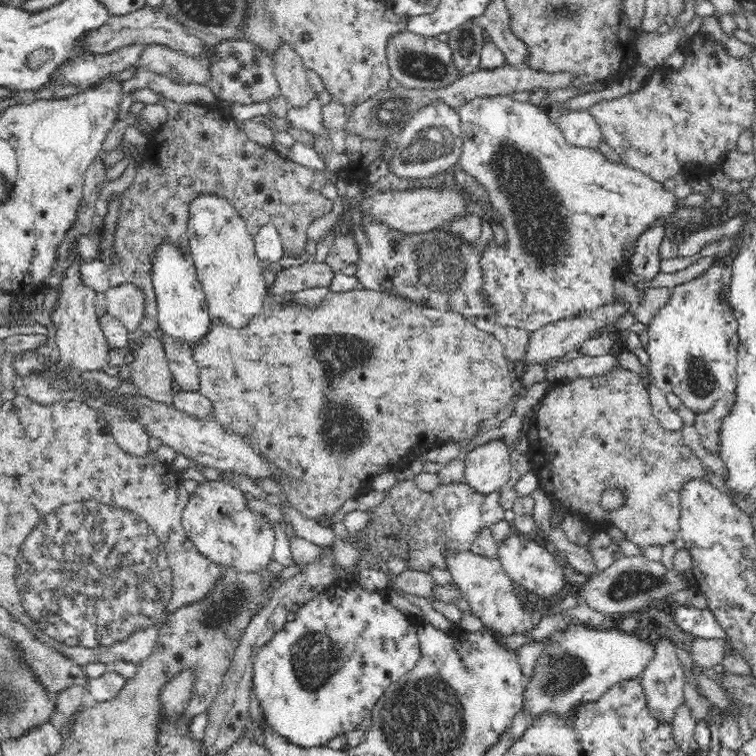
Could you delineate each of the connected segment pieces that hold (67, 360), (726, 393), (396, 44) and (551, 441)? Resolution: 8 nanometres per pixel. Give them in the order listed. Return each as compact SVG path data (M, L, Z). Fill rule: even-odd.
M77 266L68 267L68 277L61 283L59 307L51 316L56 325L55 351L64 365L74 368L78 372L104 372L110 363L111 347L101 328L101 320L96 314L94 306L96 292L88 286L84 286L77 277Z
M718 262L698 278L674 287L672 300L660 310L650 324L650 337L645 344L649 355L649 370L655 386L664 394L675 394L682 404L700 414L712 409L723 397L733 397L738 389L737 351L739 327L732 308L721 298L722 285L731 282L730 270Z
M404 34L402 38L390 42L390 72L400 80L401 86L420 90L442 90L463 77L456 68L452 46L448 42L441 42L437 38L420 38L413 34Z
M618 370L618 372L612 372L608 376L578 377L570 380L555 380L550 383L551 385L548 387L546 394L544 394L544 398L542 398L529 416L530 428L526 434L529 442L529 449L526 455L530 457L532 465L530 472L537 476L539 488L556 504L560 504L567 513L576 514L580 520L584 521L585 526L589 528L590 532L606 530L609 526L620 528L627 539L632 540L635 545L643 549L648 546L664 546L673 542L674 538L678 536L678 532L681 531L681 498L685 484L690 482L690 480L706 480L710 482L710 476L706 477L706 468L684 444L680 431L670 432L669 430L664 430L660 426L659 421L652 415L649 388L635 374L626 370ZM608 487L621 488L624 496L626 496L625 504L616 511L606 511L600 503L601 494Z

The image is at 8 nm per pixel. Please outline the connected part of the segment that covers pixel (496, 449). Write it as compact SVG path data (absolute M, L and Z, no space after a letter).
M497 440L483 445L473 445L464 454L462 483L482 496L499 492L510 482L510 454Z

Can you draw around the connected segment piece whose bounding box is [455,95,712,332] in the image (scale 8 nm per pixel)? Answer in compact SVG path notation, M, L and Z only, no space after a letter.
M498 96L498 98L476 98L470 104L464 104L458 109L461 118L461 147L460 154L455 162L459 175L465 180L476 182L484 192L486 192L491 208L496 212L496 216L500 218L500 226L504 232L504 238L500 239L496 234L492 234L488 238L488 242L478 250L478 262L475 268L479 270L479 292L480 298L484 300L487 314L481 317L483 320L494 324L496 327L509 328L516 327L534 332L542 329L548 324L561 322L564 320L574 320L580 318L592 310L600 310L604 306L612 306L617 303L616 288L614 282L616 277L621 273L627 272L628 266L632 260L632 256L636 254L636 242L640 240L640 236L646 233L648 228L652 226L668 226L674 228L676 232L686 232L692 228L700 228L706 222L712 220L712 208L703 206L694 206L694 204L686 204L684 199L678 198L673 190L666 190L663 182L651 179L643 172L636 170L627 164L614 162L610 160L602 150L598 147L591 146L574 146L568 144L556 129L553 120L550 120L548 112L542 108L540 103L534 101L519 102L510 96Z

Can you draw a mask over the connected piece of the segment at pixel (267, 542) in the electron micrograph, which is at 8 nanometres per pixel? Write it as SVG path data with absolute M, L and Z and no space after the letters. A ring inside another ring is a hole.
M223 479L199 484L182 512L183 530L196 548L215 563L234 565L242 571L259 569L272 559L274 531L266 517L247 508L245 494L228 482Z

